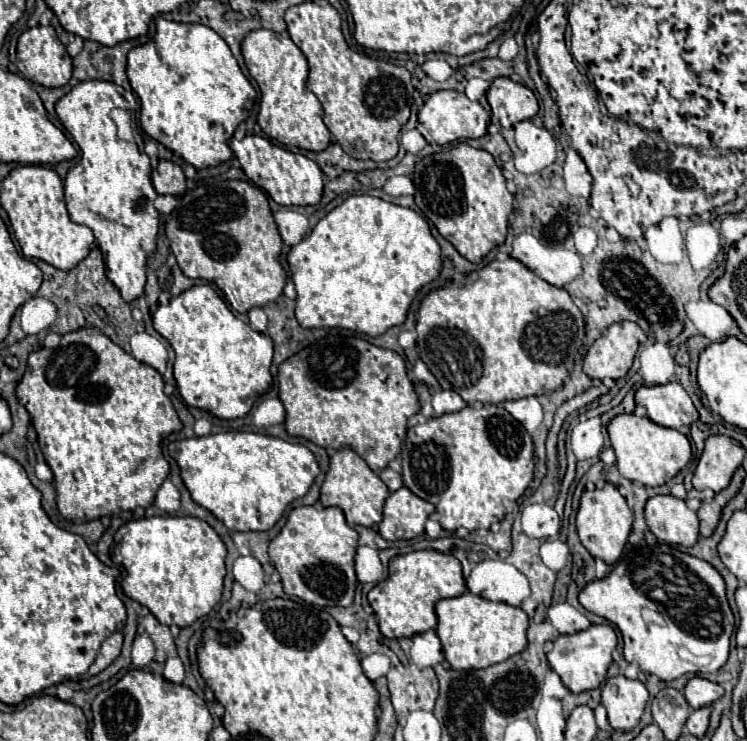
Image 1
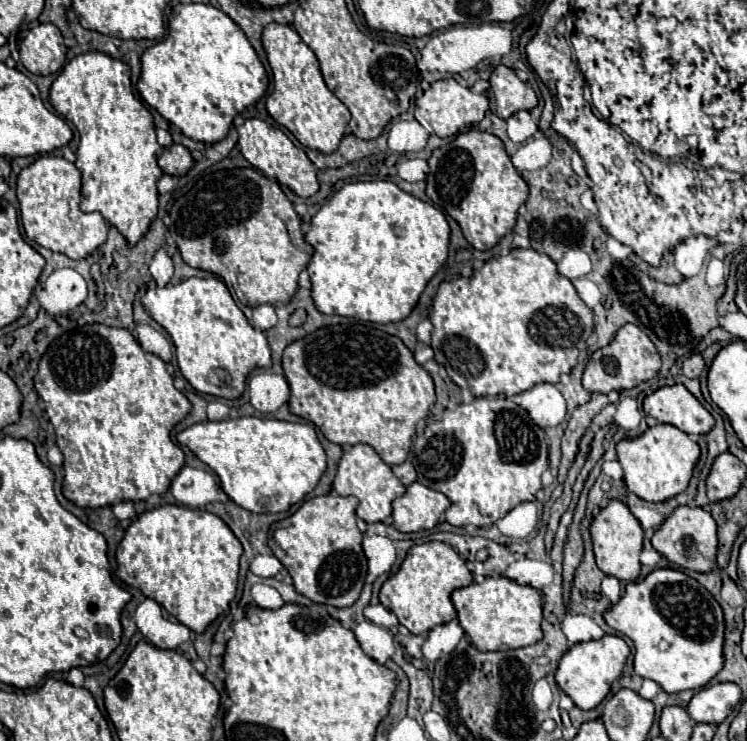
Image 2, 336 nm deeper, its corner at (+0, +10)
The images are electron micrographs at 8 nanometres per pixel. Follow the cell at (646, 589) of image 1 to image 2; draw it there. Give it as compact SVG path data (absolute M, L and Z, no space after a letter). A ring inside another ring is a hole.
M675 568L653 570L643 582L631 582L625 588L621 600L605 612L605 622L631 638L635 644L635 672L641 678L657 682L667 694L681 690L701 690L721 668L723 668L723 610L717 600L693 578Z

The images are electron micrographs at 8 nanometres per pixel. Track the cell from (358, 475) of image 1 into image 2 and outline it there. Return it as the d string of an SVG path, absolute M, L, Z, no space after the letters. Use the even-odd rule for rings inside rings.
M357 444L357 446L351 446L343 452L335 482L333 482L333 490L341 496L357 496L359 498L357 516L361 520L365 520L367 524L383 522L385 518L389 518L391 516L391 502L397 496L405 494L405 486L397 480L397 476L393 476L391 466L387 466L381 460L381 456L367 444Z

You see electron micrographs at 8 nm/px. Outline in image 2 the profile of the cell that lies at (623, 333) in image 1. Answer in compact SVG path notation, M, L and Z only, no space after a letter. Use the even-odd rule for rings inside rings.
M625 324L615 334L615 338L611 340L609 346L591 354L587 368L583 372L583 388L587 392L601 392L601 394L609 394L611 390L617 390L617 392L629 390L629 388L639 386L641 382L647 382L653 376L657 376L659 368L661 368L659 352L653 346L653 342L647 338L647 334L641 332L633 324Z

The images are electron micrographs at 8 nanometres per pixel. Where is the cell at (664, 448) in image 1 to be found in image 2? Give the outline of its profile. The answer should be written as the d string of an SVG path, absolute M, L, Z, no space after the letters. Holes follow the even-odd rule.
M657 424L649 428L643 436L621 440L617 444L617 460L623 466L627 488L641 500L655 504L671 500L687 490L699 456L699 444L671 424Z

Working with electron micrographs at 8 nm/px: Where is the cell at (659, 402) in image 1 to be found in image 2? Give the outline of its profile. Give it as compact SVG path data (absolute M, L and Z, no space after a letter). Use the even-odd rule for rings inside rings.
M683 384L659 388L657 392L653 392L651 396L645 398L643 408L645 408L647 416L653 416L661 424L671 424L671 426L683 430L685 434L707 434L715 426L715 418L701 406L701 402Z

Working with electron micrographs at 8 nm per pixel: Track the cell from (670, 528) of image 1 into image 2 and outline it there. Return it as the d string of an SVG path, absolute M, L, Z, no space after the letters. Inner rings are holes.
M679 506L653 534L651 544L661 556L665 556L673 566L679 566L681 570L707 574L717 568L717 524L713 516L703 508Z

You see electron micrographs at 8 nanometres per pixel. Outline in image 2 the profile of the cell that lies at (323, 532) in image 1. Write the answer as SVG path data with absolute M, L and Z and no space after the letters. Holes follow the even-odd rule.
M333 492L315 496L301 504L287 526L271 532L269 548L287 568L301 596L337 608L347 608L359 598L367 576L367 558L361 548L363 534L357 526L355 508L355 496L339 496Z

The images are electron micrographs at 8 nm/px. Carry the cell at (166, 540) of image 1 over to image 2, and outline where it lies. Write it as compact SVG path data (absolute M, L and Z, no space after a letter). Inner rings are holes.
M167 504L141 514L127 528L117 548L117 576L201 634L235 598L242 554L241 542L219 516Z

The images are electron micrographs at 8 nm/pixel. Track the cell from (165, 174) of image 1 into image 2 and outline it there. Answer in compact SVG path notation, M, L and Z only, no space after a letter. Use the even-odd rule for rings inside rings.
M171 144L159 156L161 170L165 174L171 174L171 176L183 176L193 166L193 162L195 160L193 160L191 152L185 146L181 146L181 144Z

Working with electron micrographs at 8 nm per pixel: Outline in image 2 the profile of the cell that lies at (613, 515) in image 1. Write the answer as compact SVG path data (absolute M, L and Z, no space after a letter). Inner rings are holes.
M611 500L607 508L603 508L591 522L591 536L593 536L593 550L597 558L597 566L607 574L615 576L623 582L635 582L641 574L639 554L643 550L643 528L639 520L631 514L627 504L621 500Z

